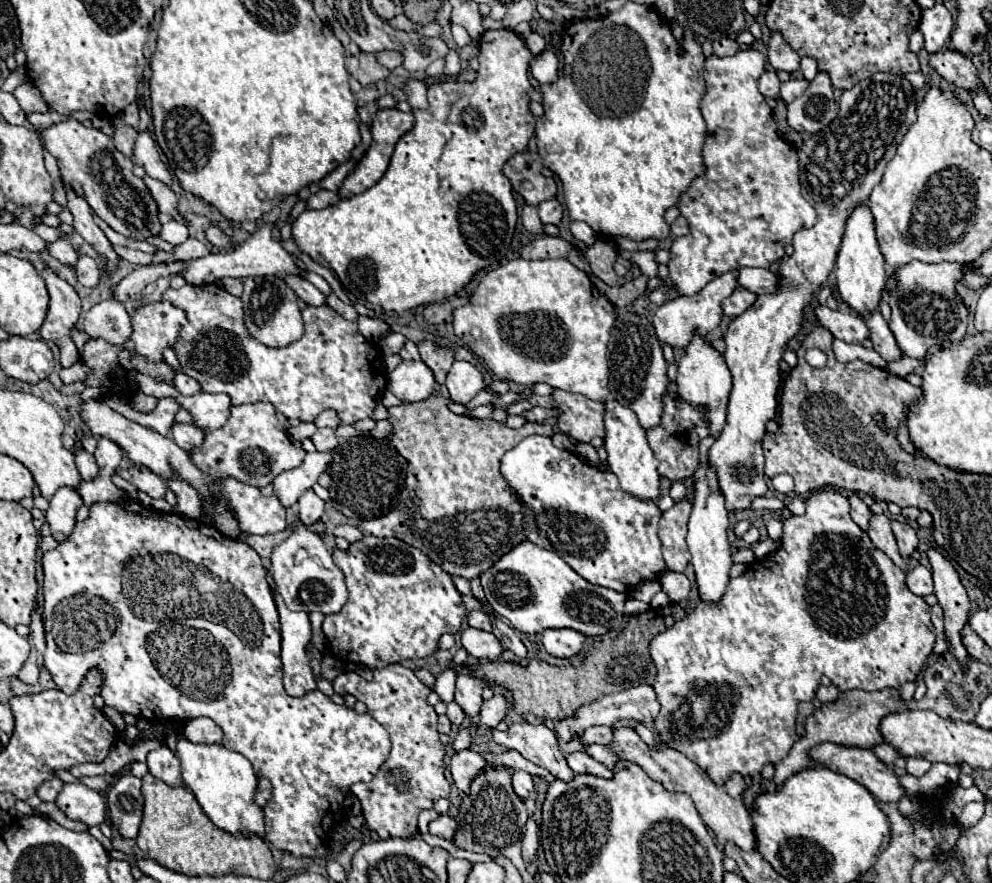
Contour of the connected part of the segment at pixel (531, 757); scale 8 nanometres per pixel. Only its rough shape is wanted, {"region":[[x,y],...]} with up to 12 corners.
{"region":[[543,720],[493,730],[493,740],[547,768],[559,780],[573,772]]}

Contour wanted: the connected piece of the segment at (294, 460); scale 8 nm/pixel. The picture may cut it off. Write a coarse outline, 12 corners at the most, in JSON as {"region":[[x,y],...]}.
{"region":[[269,402],[233,406],[189,452],[263,488],[303,462]]}

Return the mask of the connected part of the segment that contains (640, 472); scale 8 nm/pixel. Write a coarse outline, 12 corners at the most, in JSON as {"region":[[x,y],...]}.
{"region":[[605,402],[605,450],[621,488],[657,500],[657,460],[631,408]]}

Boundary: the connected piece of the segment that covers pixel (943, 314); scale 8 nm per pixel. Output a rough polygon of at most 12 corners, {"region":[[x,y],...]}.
{"region":[[965,264],[897,268],[889,328],[923,360],[969,312],[955,284]]}

